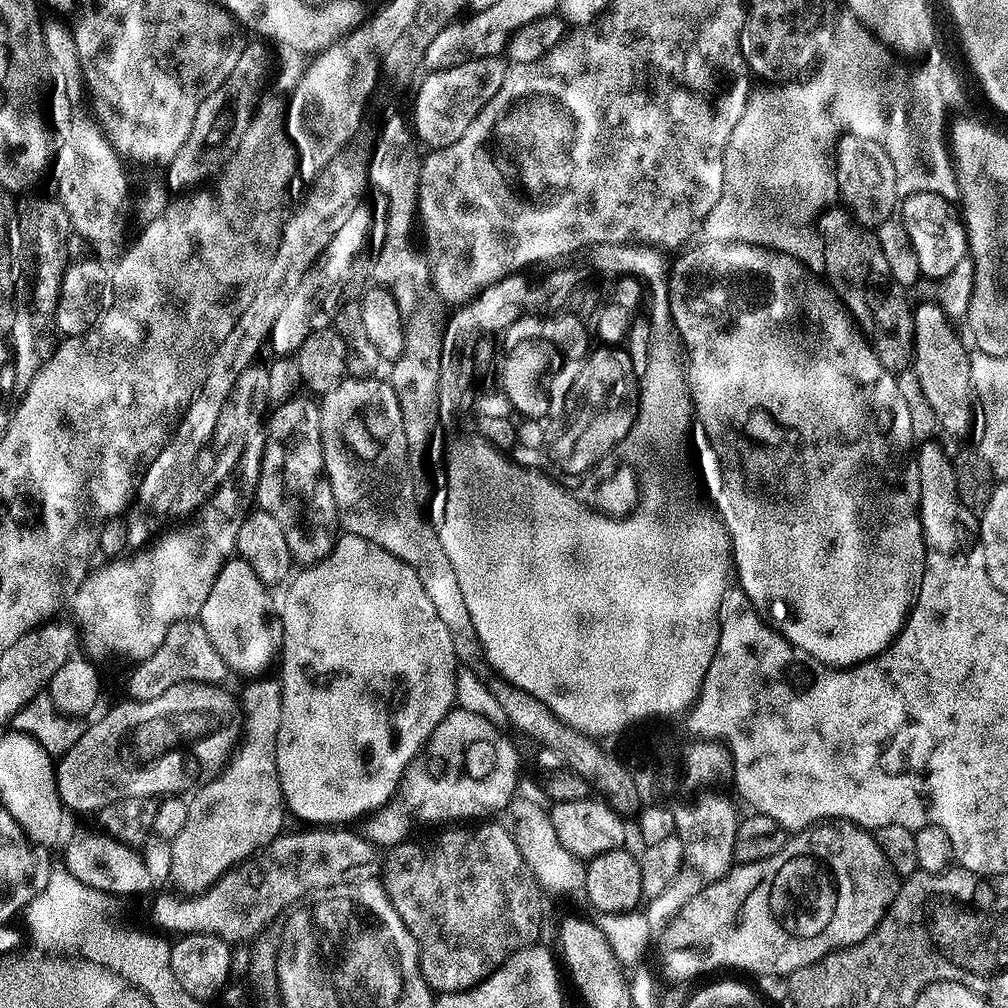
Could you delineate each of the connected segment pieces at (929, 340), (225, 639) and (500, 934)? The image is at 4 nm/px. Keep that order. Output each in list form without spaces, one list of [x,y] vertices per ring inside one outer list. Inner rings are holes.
[[[939,303],[916,304],[912,309],[913,342],[911,371],[916,371],[916,384],[924,395],[936,420],[952,436],[964,436],[974,420],[974,393],[970,378],[970,348],[960,341],[957,325],[948,319]]]
[[[229,558],[213,578],[210,592],[206,594],[206,602],[202,602],[199,622],[206,630],[206,634],[210,634],[210,642],[214,642],[214,650],[218,650],[218,654],[222,654],[222,662],[226,662],[226,666],[233,673],[263,673],[260,671],[271,660],[273,663],[274,657],[277,655],[280,646],[280,633],[277,621],[274,619],[274,604],[272,608],[272,600],[268,597],[268,592],[270,592],[269,585],[262,583],[258,574],[254,574],[254,570],[250,570],[250,566],[244,560]]]
[[[480,822],[475,826],[448,826],[437,831],[440,833],[430,837],[429,840],[420,841],[416,840],[417,838],[409,838],[403,844],[395,844],[387,853],[388,861],[384,864],[382,883],[394,910],[398,910],[398,918],[402,918],[406,930],[410,930],[414,934],[416,945],[420,951],[422,978],[426,978],[428,987],[432,989],[433,993],[461,992],[472,988],[490,974],[494,974],[494,970],[498,970],[498,966],[502,966],[502,962],[506,962],[506,958],[510,958],[518,950],[528,948],[541,939],[540,919],[544,916],[543,898],[545,899],[545,897],[542,895],[540,884],[534,878],[530,866],[526,866],[526,858],[522,858],[522,850],[518,850],[518,846],[509,834],[507,827],[503,823],[492,823],[496,822]]]

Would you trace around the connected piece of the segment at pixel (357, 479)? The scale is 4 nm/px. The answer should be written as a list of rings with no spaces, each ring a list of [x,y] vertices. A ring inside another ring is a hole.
[[[345,378],[334,390],[323,393],[319,401],[324,472],[328,475],[330,490],[334,490],[339,527],[349,536],[366,538],[374,542],[374,546],[382,546],[382,550],[394,554],[394,558],[410,565],[414,574],[418,574],[418,582],[422,582],[422,590],[426,590],[430,602],[434,602],[438,618],[446,622],[446,630],[450,632],[450,638],[454,642],[457,661],[464,666],[476,666],[476,663],[481,663],[482,653],[474,634],[474,626],[470,622],[470,610],[466,610],[462,590],[458,587],[458,577],[454,575],[454,566],[446,555],[446,546],[442,546],[437,525],[425,515],[421,505],[420,508],[416,505],[415,490],[404,488],[404,471],[407,470],[408,464],[410,465],[410,457],[406,426],[402,422],[402,406],[398,406],[398,398],[391,383],[387,379],[380,379]]]

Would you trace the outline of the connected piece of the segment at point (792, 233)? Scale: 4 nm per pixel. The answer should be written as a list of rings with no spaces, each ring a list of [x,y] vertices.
[[[849,12],[841,13],[837,17],[836,31],[834,32],[834,42],[832,47],[825,53],[823,59],[819,61],[815,69],[816,74],[803,82],[794,82],[789,86],[768,86],[765,92],[753,91],[746,102],[746,114],[742,114],[742,119],[738,121],[738,126],[734,126],[734,134],[730,134],[730,142],[726,146],[724,155],[724,181],[722,182],[722,198],[718,198],[714,210],[706,214],[703,235],[708,240],[717,240],[718,242],[738,242],[739,244],[753,244],[758,248],[765,248],[773,252],[780,253],[781,256],[791,256],[813,273],[820,274],[824,271],[824,242],[820,239],[820,233],[814,227],[814,219],[817,214],[829,207],[837,199],[836,174],[834,171],[834,153],[836,150],[836,141],[840,139],[845,131],[844,124],[848,124],[847,131],[853,135],[863,136],[870,140],[884,140],[884,149],[886,154],[890,154],[890,162],[894,162],[894,174],[896,175],[896,186],[904,184],[904,191],[901,197],[908,196],[908,120],[904,120],[904,104],[896,104],[895,108],[889,108],[882,111],[880,103],[882,99],[877,99],[874,86],[874,78],[879,75],[879,40],[855,15]]]

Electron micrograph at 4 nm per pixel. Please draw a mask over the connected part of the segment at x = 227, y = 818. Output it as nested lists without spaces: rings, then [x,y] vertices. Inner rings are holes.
[[[264,678],[249,679],[252,681],[241,690],[240,696],[238,692],[238,712],[242,717],[242,731],[239,733],[238,743],[232,748],[223,767],[195,789],[194,795],[188,800],[190,814],[186,817],[186,826],[182,826],[182,831],[172,840],[174,866],[171,883],[177,884],[181,893],[195,894],[204,891],[223,872],[230,871],[255,852],[265,848],[272,839],[281,835],[285,827],[284,796],[280,793],[280,779],[276,774],[276,735],[282,718],[280,681],[276,678],[260,679]]]

